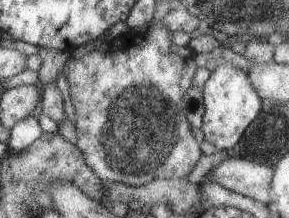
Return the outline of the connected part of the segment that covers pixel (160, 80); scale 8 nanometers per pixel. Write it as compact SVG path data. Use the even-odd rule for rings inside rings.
M148 25L118 42L101 45L81 59L71 56L65 63L69 95L75 107L76 147L101 181L139 187L160 178L186 178L203 155L182 112L183 97L198 69L197 54L189 46L175 45L171 35L163 25Z

